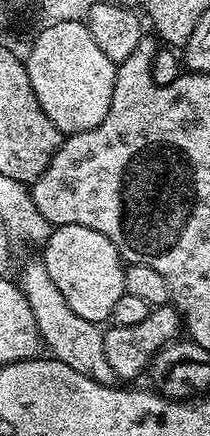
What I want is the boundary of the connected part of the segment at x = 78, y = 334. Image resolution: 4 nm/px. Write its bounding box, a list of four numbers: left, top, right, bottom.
[19,259,115,384]

